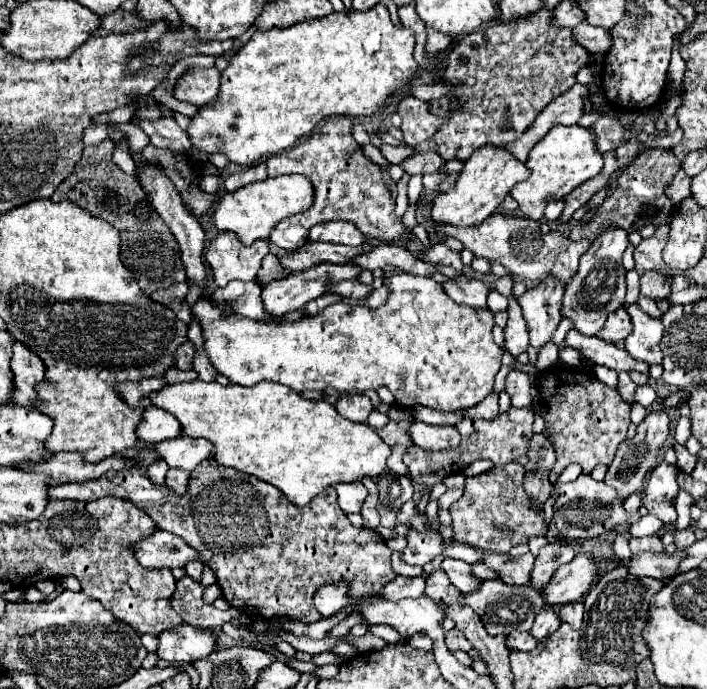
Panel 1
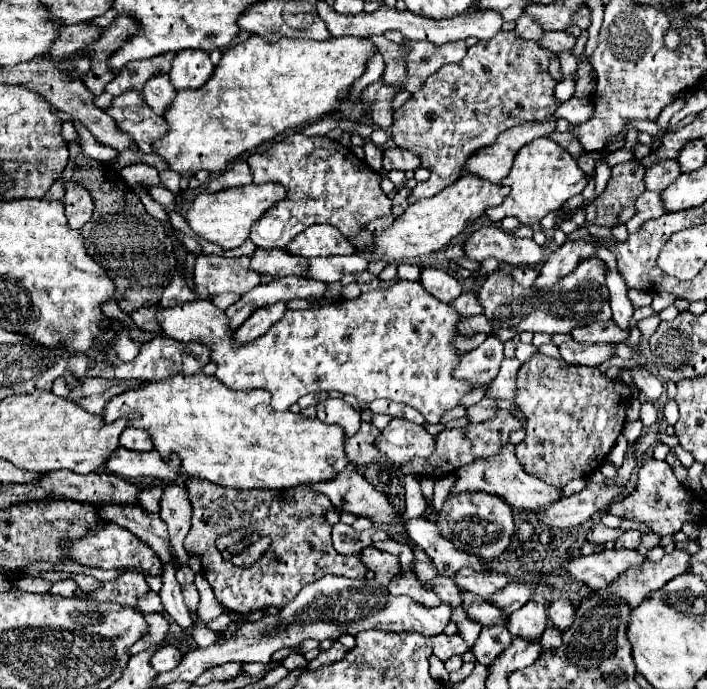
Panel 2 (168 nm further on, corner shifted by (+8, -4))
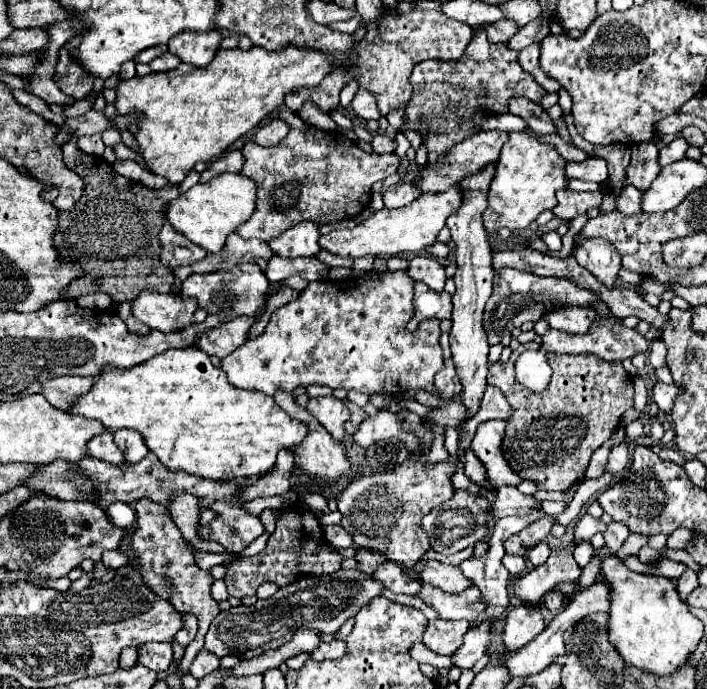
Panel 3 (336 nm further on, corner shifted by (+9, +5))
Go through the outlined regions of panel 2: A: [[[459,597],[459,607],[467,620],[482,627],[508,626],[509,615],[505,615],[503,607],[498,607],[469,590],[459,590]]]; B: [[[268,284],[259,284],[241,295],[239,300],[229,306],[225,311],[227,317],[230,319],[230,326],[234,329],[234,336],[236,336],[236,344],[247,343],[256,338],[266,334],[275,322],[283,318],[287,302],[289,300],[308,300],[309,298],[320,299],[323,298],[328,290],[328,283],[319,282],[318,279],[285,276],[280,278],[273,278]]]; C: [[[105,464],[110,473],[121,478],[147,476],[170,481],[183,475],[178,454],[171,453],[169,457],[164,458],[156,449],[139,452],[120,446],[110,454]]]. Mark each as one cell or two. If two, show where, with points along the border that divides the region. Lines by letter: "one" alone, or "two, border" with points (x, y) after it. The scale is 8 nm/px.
A: one
B: two, border (286, 303), (283, 300), (279, 300), (258, 307), (234, 330)
C: one

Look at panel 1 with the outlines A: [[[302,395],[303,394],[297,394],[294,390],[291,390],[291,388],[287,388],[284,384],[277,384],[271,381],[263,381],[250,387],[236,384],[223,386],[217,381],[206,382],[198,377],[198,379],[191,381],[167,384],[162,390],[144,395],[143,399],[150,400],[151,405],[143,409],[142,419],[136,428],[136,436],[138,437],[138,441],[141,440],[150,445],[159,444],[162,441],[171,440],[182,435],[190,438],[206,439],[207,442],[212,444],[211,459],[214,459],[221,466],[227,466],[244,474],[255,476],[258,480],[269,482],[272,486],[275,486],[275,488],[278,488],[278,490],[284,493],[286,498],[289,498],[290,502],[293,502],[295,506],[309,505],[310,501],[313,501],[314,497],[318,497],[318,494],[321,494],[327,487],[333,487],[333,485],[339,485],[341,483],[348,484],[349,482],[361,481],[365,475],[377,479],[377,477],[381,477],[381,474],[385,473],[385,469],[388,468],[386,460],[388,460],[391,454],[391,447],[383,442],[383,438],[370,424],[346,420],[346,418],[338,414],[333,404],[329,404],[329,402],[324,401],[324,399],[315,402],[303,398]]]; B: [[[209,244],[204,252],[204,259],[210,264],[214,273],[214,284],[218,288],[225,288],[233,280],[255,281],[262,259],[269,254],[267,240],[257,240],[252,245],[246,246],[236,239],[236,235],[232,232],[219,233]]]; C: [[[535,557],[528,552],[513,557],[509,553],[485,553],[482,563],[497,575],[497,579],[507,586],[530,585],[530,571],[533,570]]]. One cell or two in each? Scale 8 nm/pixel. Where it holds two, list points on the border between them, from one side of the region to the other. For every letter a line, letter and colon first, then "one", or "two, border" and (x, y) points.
A: two, border (151, 405), (156, 405), (169, 411), (174, 416), (183, 434)
B: one
C: one

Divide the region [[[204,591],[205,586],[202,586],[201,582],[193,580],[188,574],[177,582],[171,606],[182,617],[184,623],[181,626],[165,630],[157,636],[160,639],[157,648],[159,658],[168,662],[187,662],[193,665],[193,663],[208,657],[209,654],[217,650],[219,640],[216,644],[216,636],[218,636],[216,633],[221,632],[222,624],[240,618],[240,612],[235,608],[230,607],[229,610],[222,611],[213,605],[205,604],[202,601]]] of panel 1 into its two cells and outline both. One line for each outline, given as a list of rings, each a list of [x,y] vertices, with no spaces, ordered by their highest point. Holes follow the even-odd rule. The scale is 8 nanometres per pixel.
[[[188,574],[177,582],[171,606],[184,623],[220,633],[222,624],[240,618],[240,612],[235,608],[222,611],[213,605],[205,604],[202,601],[204,591],[205,586]]]
[[[182,623],[157,636],[160,639],[157,654],[168,662],[187,662],[193,665],[217,650],[219,640],[216,644],[216,636],[218,634],[210,629]]]

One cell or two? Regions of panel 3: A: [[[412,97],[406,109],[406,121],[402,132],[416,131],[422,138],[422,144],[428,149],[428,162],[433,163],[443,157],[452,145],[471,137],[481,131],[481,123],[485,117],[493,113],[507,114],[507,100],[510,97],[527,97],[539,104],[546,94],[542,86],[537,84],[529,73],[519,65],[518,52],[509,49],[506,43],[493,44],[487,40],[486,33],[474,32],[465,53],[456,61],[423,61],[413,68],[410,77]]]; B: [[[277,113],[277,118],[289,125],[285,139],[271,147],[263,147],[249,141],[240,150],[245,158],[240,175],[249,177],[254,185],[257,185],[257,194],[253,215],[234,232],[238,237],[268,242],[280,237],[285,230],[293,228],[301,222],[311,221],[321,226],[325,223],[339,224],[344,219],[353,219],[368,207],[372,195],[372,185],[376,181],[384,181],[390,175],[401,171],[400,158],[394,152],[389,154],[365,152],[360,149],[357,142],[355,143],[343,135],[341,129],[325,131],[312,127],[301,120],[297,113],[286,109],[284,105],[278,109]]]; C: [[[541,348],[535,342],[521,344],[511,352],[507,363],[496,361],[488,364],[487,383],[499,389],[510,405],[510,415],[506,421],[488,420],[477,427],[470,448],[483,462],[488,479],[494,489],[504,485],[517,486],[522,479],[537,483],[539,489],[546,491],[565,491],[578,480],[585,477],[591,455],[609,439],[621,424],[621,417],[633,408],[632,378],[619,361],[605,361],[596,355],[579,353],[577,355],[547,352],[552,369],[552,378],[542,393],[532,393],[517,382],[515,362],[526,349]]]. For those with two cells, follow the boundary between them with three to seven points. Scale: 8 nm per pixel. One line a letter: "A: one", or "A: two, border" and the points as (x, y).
A: one
B: one
C: two, border (506, 421), (500, 449), (508, 466), (522, 478)

